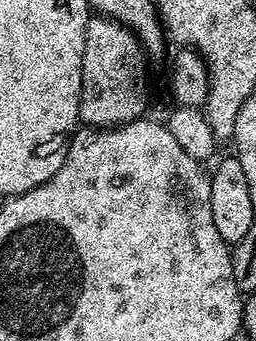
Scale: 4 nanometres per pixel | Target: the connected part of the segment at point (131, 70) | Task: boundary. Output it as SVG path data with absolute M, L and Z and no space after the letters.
M111 19L89 20L82 51L81 122L103 131L141 120L148 105L147 60L144 46L125 25Z

